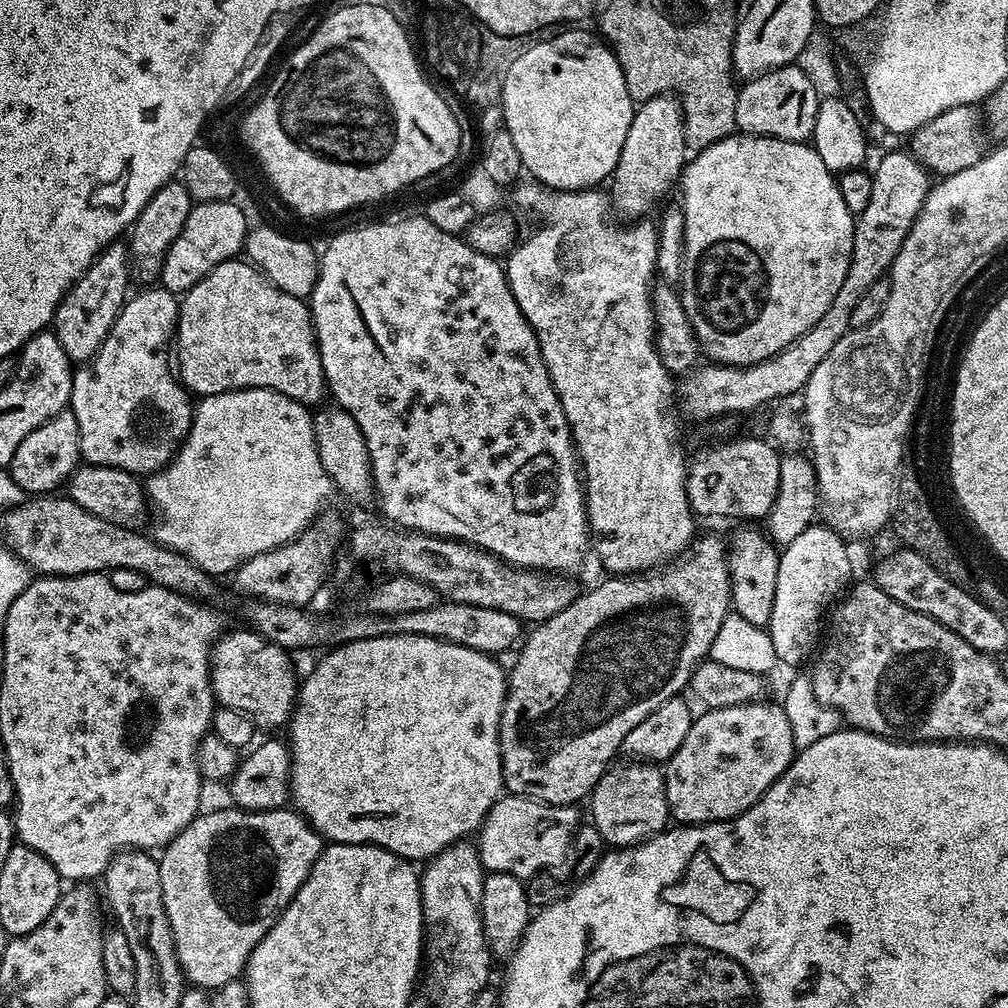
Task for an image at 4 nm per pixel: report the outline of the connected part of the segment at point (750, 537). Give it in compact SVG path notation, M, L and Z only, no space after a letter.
M740 526L740 529L733 534L732 540L730 536L729 572L732 578L732 602L734 611L742 618L746 618L746 622L752 622L758 628L767 628L774 605L780 552L772 541L768 539L767 535L761 529L759 532L756 528L759 527Z

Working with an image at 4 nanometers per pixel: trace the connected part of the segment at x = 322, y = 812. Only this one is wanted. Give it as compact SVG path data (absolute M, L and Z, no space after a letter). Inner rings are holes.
M402 634L402 635L401 635L401 636L375 636L375 637L374 637L374 638L366 638L366 639L365 639L365 640L355 640L355 641L354 641L354 642L350 642L350 643L349 643L349 644L338 644L338 645L335 645L335 647L333 647L333 648L332 648L332 649L331 649L331 650L328 650L328 651L325 651L325 652L328 652L328 653L326 653L326 654L325 654L325 656L324 656L324 657L322 657L322 658L321 658L321 660L320 660L320 661L318 661L318 662L317 662L317 664L316 664L316 669L314 669L314 670L313 670L313 672L312 672L312 673L310 673L310 674L309 674L309 676L308 676L308 677L306 677L306 678L305 678L305 680L304 680L304 677L303 677L303 680L302 680L302 683L301 683L301 684L300 684L300 685L299 685L299 688L298 688L298 695L297 695L297 697L296 697L296 708L295 708L295 709L294 709L294 711L292 711L292 719L291 719L291 720L289 720L289 721L288 721L288 723L287 723L287 725L286 725L286 733L287 733L287 732L288 732L288 736L287 736L287 735L286 735L286 740L287 740L287 743L288 743L288 744L289 744L289 745L290 745L290 751L291 751L291 753L292 753L292 779L291 779L291 781L290 781L290 800L291 800L291 803L292 803L292 804L293 804L293 805L294 805L294 808L295 808L295 811L297 811L297 812L299 812L299 813L300 813L300 815L301 815L301 816L303 816L303 817L304 817L304 819L305 819L305 820L307 820L307 821L308 821L308 823L309 823L309 824L311 824L311 826L312 826L312 828L313 828L313 829L314 829L314 830L315 830L315 831L316 831L316 832L318 832L318 833L320 833L320 835L321 835L321 837L323 837L323 839L324 839L324 840L325 840L325 841L328 841L328 842L331 842L331 843L333 843L333 844L377 844L377 846L378 846L378 847L380 847L380 848L385 848L385 849L386 849L386 850L390 850L390 851L391 851L391 852L393 852L393 853L394 853L394 854L398 854L398 855L399 855L399 856L402 856L402 857L404 857L404 859L406 859L406 860L411 860L411 861L413 861L413 862L419 862L419 860L421 860L421 862L427 862L427 861L429 861L429 860L431 860L431 859L432 859L432 857L434 857L434 856L437 856L437 855L438 855L438 853L440 853L440 852L444 852L444 851L446 851L446 850L447 850L447 848L448 848L448 847L450 847L450 846L451 846L451 844L458 844L458 843L461 843L461 841L463 841L463 840L464 840L464 839L465 839L465 838L468 838L468 837L471 837L471 836L468 836L468 835L470 835L470 834L471 834L471 832L472 832L472 835L473 835L473 834L476 834L476 833L479 833L479 831L480 831L480 825L481 825L481 824L483 824L483 822L484 822L484 819L485 819L485 818L486 818L486 814L487 814L487 813L488 813L488 812L489 812L489 810L490 810L490 809L491 809L491 808L492 808L492 807L493 807L493 806L494 806L494 802L495 802L495 801L496 801L496 800L498 800L498 799L500 799L500 797L501 797L501 795L502 795L502 793L503 793L503 792L504 792L504 791L505 791L505 786L504 786L504 775L503 775L503 774L502 774L502 758L501 758L501 757L500 757L500 719L501 719L501 718L502 718L502 706L503 706L503 705L504 705L504 693L505 693L505 691L506 691L506 672L505 672L505 669L503 669L503 670L502 670L502 669L500 669L500 668L499 668L499 666L498 666L498 665L496 665L496 664L495 664L495 662L494 662L494 661L492 661L492 660L495 660L495 659L493 659L493 657L492 657L492 656L491 656L491 655L489 655L489 653L487 653L487 652L479 652L479 651L478 651L478 650L470 650L470 649L469 649L469 648L467 648L467 647L466 647L466 646L458 646L458 645L457 645L457 644L451 644L451 642L449 642L449 640L439 640L439 639L438 639L438 638L430 638L430 637L429 637L429 636L411 636L411 635L410 635L410 634Z

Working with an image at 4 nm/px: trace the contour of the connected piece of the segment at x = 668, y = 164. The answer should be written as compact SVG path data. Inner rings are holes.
M665 94L643 101L633 111L630 131L626 133L626 142L622 142L622 154L618 154L616 169L612 171L610 199L613 213L628 222L635 222L649 215L648 211L660 198L672 188L672 183L681 179L686 167L686 155L689 151L688 139L684 136L684 110L681 101L675 95Z

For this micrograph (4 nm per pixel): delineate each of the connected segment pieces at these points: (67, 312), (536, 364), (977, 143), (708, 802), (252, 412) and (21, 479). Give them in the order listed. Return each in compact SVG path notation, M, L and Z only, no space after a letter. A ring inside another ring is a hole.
M124 242L109 244L60 299L60 305L56 307L54 331L69 360L87 362L96 355L129 299L128 276L130 280L129 245Z
M427 215L408 216L405 220L388 220L385 224L360 224L357 228L348 228L345 232L340 232L328 245L324 252L319 253L320 273L316 279L316 285L310 297L310 307L312 309L312 325L316 331L316 345L320 351L320 361L324 371L324 383L330 396L333 396L335 403L341 408L345 408L352 415L354 422L362 430L366 438L366 450L370 454L370 466L372 467L372 487L374 489L374 500L380 503L380 512L389 525L400 530L410 532L423 532L425 536L440 536L445 540L460 540L464 544L470 544L475 548L480 548L484 552L496 557L500 561L513 568L535 570L541 574L572 574L580 568L580 563L584 560L584 555L590 552L590 529L588 527L588 508L584 505L584 486L582 483L582 468L578 463L576 446L572 442L572 427L566 422L566 414L562 410L562 402L552 385L550 374L544 365L544 359L540 353L540 347L536 341L534 330L528 324L528 319L522 314L518 302L508 285L508 277L499 259L482 254L468 245L467 239L461 238L457 233L438 230L434 222L430 222Z
M963 104L938 114L938 118L930 118L926 126L911 133L910 151L929 173L943 178L950 174L958 174L958 170L967 170L969 166L974 166L974 162L982 159L989 147L987 139L989 140L989 137L986 135L981 109L976 104Z
M764 703L710 708L701 711L701 716L699 713L693 719L690 734L686 734L686 742L678 746L676 753L662 768L668 814L677 825L713 824L716 820L734 819L745 812L755 800L759 800L760 795L791 766L798 749L790 734L790 718L786 718L779 703Z
M240 388L236 392L223 392L203 397L195 405L188 437L185 438L184 445L176 451L176 457L165 468L152 473L146 480L146 500L151 511L152 508L156 511L156 521L152 524L151 535L159 544L165 544L170 550L182 554L187 560L197 564L203 572L216 578L220 578L223 572L235 573L236 569L250 558L289 544L301 533L308 531L313 527L314 521L317 519L315 516L319 514L320 507L331 496L334 496L332 480L326 474L326 470L322 470L322 458L318 458L318 446L314 442L312 412L305 405L286 398L280 392L269 388Z
M70 410L54 414L38 430L30 430L18 450L14 450L14 458L6 469L18 482L18 486L25 494L52 494L59 486L67 485L72 478L72 473L81 467L80 438L78 436L78 418Z

